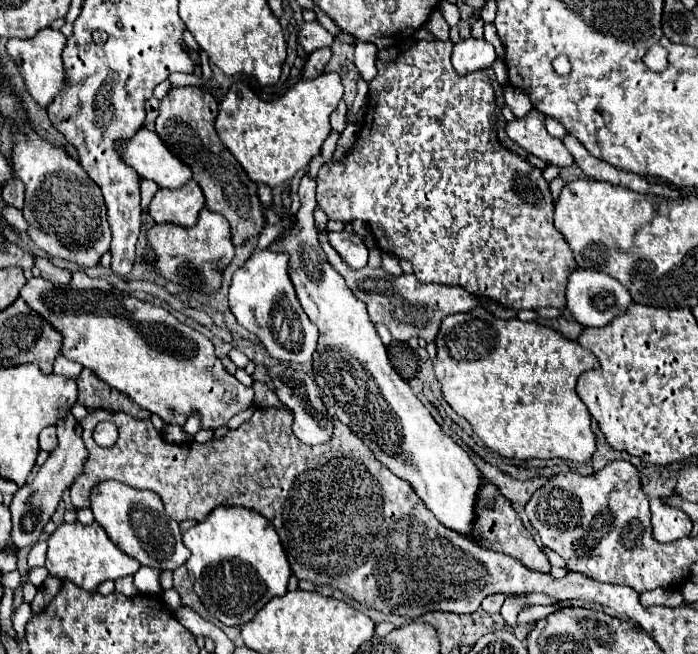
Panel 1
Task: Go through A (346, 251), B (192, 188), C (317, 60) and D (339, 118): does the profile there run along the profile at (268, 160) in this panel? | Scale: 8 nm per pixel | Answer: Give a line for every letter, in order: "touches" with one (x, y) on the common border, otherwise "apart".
A: apart
B: apart
C: touches (314, 77)
D: touches (332, 113)

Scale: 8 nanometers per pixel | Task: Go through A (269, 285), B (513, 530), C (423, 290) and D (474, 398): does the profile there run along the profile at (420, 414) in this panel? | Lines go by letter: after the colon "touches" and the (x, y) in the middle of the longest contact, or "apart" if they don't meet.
A: touches (299, 300)
B: touches (473, 507)
C: touches (344, 280)
D: apart

